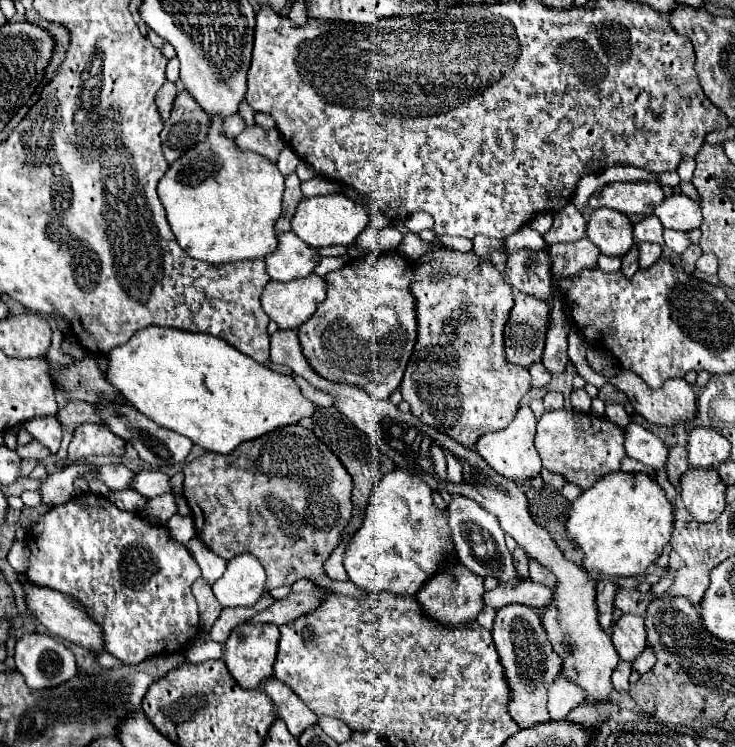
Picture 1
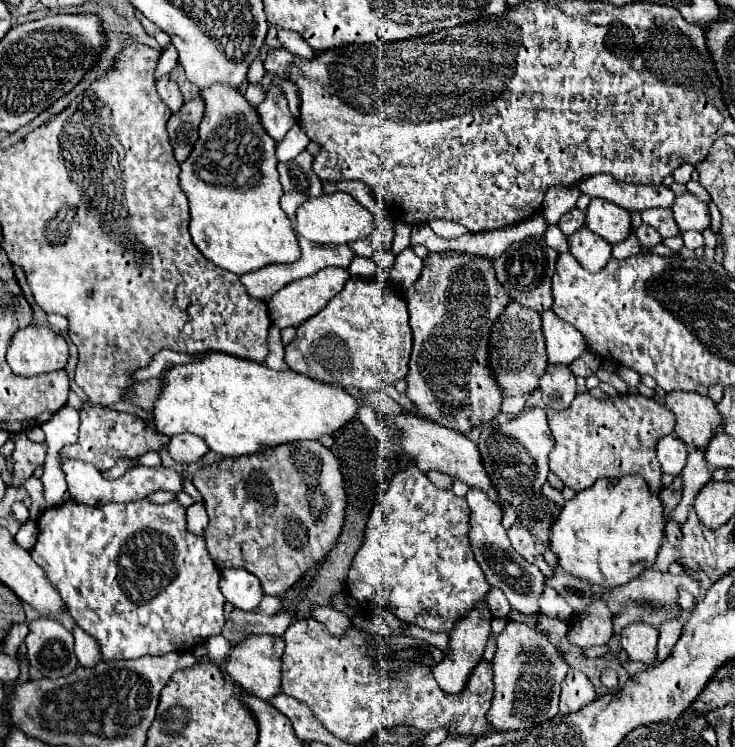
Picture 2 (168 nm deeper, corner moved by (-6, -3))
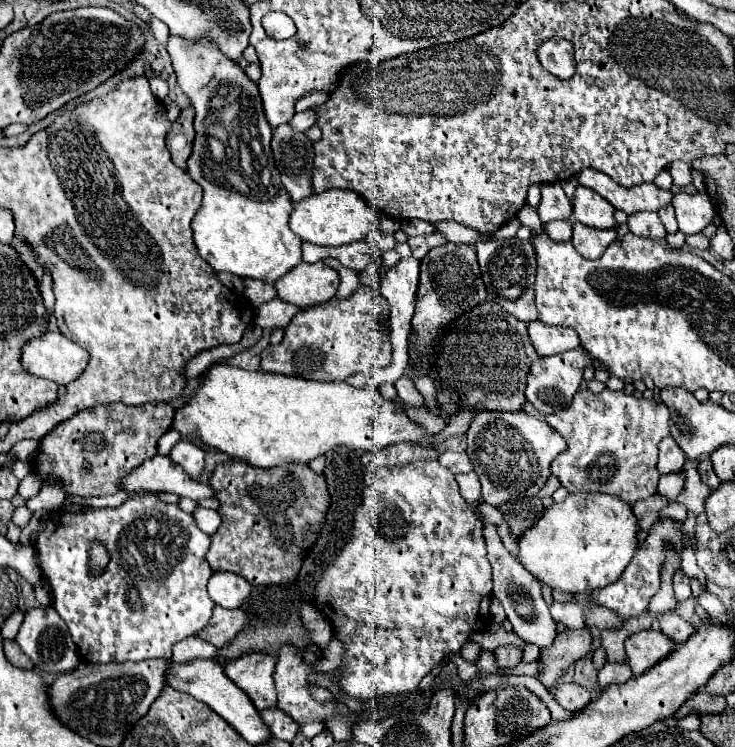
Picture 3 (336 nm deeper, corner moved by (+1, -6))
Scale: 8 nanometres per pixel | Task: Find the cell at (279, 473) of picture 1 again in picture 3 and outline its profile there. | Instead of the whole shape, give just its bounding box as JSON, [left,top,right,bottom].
[208,460,330,586]

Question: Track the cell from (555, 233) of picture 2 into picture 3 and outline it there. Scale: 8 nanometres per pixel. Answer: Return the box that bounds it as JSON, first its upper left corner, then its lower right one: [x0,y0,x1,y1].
[544,220,572,244]

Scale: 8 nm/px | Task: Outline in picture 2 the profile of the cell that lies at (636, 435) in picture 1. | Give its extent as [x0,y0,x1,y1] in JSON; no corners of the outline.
[657,435,687,477]

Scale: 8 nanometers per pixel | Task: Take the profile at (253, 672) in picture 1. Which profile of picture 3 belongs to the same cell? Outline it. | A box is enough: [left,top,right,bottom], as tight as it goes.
[224,652,276,710]

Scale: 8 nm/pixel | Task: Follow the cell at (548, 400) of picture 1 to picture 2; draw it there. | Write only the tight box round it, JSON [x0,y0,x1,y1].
[539,363,575,411]

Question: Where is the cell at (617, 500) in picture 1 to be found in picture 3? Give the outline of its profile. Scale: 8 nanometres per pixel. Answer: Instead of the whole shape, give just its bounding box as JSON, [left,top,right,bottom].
[518,492,640,592]

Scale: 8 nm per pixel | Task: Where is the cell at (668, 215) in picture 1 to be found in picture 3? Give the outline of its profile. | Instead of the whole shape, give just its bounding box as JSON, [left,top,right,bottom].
[672,190,716,234]

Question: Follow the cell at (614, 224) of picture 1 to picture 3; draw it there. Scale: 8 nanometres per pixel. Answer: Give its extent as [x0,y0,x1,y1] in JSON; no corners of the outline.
[572,186,616,230]

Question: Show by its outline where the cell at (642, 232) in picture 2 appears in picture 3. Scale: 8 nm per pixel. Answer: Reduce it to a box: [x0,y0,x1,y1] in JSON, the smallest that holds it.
[628,212,666,238]

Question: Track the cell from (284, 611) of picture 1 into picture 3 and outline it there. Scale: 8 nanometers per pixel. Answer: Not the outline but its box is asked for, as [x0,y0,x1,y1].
[200,608,250,648]

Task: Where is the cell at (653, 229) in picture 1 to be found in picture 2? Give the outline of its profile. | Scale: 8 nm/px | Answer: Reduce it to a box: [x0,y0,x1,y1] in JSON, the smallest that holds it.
[641,207,679,239]

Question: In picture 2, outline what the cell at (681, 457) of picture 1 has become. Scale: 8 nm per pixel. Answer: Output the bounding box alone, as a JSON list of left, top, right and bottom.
[659,477,683,511]

